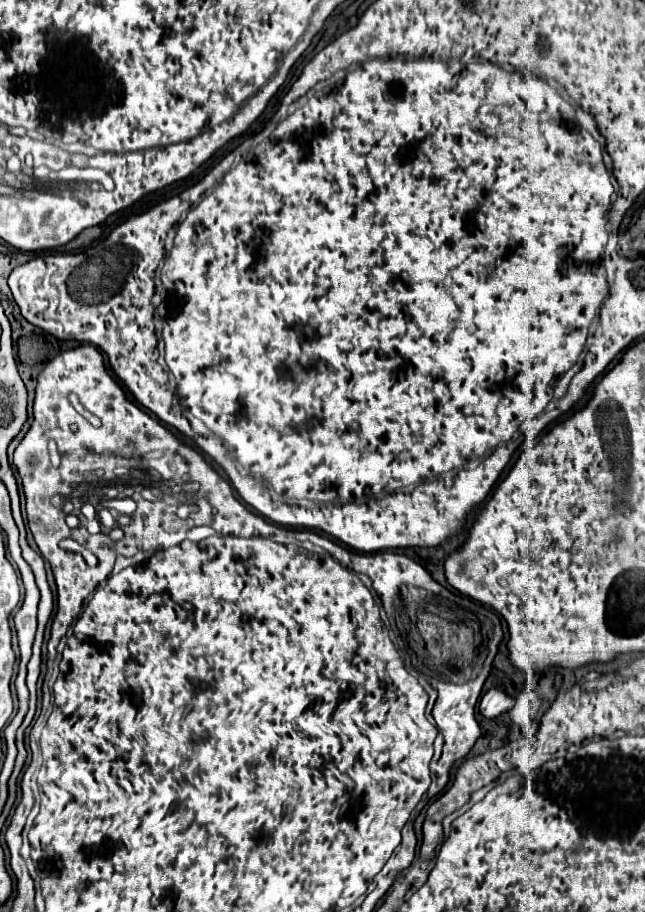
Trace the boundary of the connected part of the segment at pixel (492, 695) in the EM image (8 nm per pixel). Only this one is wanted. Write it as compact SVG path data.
M491 688L487 694L483 694L483 698L481 698L481 702L479 702L479 714L481 714L483 718L487 718L487 720L493 720L493 718L497 718L499 714L503 714L503 712L511 709L514 703L514 698L505 694L505 692Z

